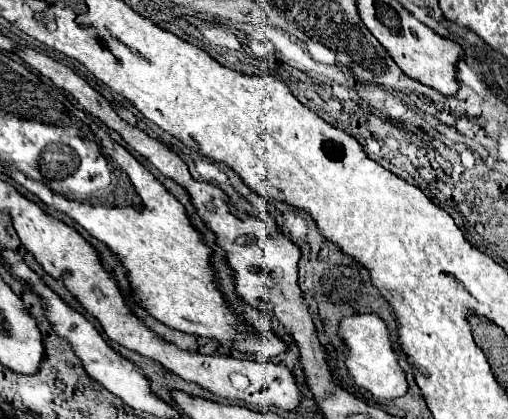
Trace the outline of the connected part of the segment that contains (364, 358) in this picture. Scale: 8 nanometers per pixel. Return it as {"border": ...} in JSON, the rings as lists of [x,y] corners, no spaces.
{"border":[[[365,313],[365,315],[343,317],[343,321],[339,321],[337,337],[347,347],[345,367],[347,367],[349,375],[351,375],[351,381],[355,385],[371,391],[373,397],[377,397],[377,399],[395,399],[395,397],[401,397],[401,395],[407,393],[405,373],[399,367],[397,359],[395,359],[395,353],[391,349],[389,331],[377,315]]]}

